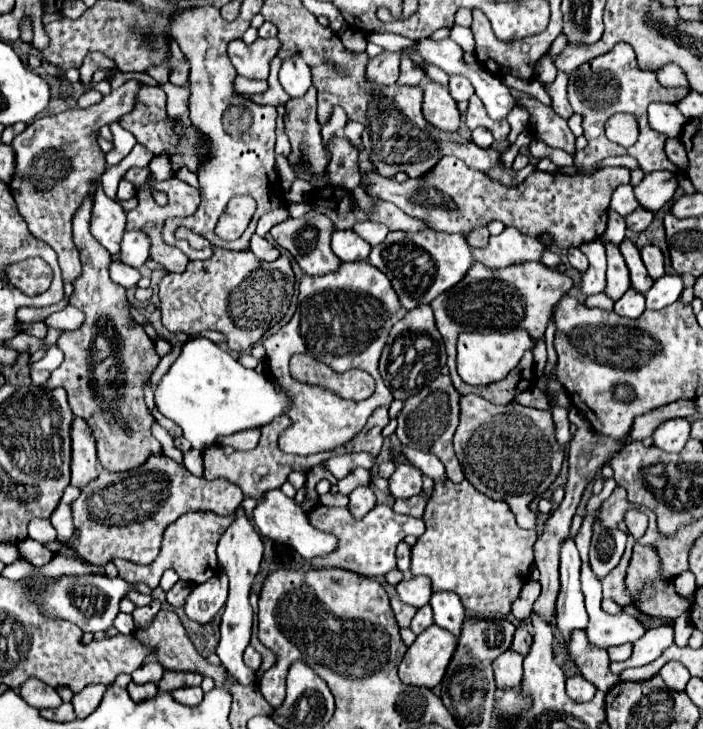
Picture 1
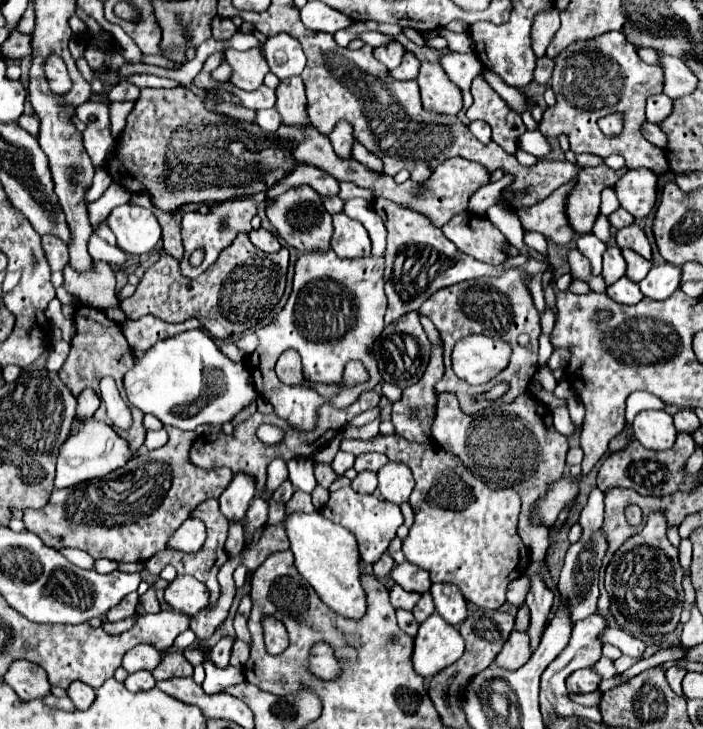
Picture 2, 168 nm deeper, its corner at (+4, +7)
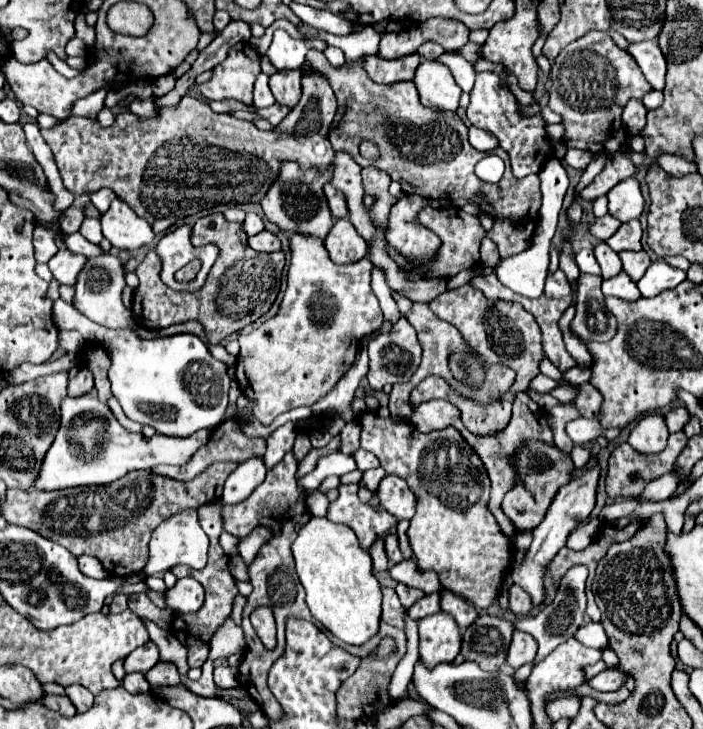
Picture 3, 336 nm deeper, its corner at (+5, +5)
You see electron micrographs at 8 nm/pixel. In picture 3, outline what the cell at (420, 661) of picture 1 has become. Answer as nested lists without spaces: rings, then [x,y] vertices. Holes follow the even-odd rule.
[[[440,611],[436,615],[422,619],[418,627],[420,627],[420,659],[428,667],[456,659],[462,645],[462,633],[452,615]]]

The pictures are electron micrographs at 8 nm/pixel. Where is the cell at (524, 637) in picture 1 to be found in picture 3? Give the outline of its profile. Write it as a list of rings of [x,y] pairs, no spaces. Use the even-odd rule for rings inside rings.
[[[512,585],[512,587],[508,589],[508,595],[510,595],[510,609],[512,609],[516,615],[526,615],[526,613],[532,609],[530,595],[526,595],[518,585]]]

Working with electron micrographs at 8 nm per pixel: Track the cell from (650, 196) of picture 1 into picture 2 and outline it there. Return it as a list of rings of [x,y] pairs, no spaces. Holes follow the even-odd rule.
[[[629,169],[617,183],[615,193],[623,209],[635,219],[643,219],[657,199],[657,175],[651,169]]]

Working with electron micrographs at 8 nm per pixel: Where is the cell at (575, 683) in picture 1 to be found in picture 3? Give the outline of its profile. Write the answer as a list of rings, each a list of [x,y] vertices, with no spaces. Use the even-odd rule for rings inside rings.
[[[606,669],[600,675],[596,675],[594,679],[586,681],[590,687],[598,689],[598,691],[618,691],[626,681],[626,673],[620,669]]]

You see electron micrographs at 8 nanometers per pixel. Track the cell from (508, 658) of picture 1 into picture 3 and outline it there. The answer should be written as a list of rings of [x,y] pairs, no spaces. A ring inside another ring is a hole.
[[[514,631],[510,649],[508,649],[508,665],[512,669],[518,669],[526,663],[532,663],[536,657],[536,649],[538,645],[534,643],[534,637],[522,631]]]

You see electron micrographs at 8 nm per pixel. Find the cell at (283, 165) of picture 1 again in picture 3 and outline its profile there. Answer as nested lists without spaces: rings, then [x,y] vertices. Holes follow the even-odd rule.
[[[274,103],[274,105],[266,107],[266,109],[258,109],[258,115],[264,117],[264,119],[268,119],[272,125],[278,125],[290,111],[292,111],[290,107],[280,105],[280,103]]]

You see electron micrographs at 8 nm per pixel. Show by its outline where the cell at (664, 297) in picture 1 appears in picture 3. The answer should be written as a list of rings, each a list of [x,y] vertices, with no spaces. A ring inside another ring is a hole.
[[[654,261],[646,269],[646,275],[638,281],[638,289],[642,297],[654,297],[664,289],[676,287],[678,283],[682,283],[682,279],[686,279],[686,271],[674,269],[666,261]]]

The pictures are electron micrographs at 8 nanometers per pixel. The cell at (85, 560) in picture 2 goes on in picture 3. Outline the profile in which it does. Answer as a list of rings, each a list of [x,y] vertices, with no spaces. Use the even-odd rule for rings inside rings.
[[[82,555],[82,557],[78,557],[78,563],[80,563],[82,571],[84,571],[88,577],[96,577],[96,579],[108,577],[108,573],[104,571],[104,567],[100,565],[100,561],[98,561],[96,557],[90,557],[90,555]]]

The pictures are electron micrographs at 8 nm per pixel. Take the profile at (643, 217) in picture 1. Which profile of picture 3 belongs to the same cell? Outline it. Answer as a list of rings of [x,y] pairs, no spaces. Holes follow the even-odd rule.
[[[604,215],[604,217],[596,217],[594,223],[588,225],[588,231],[592,237],[600,239],[600,241],[606,241],[608,237],[612,237],[616,233],[616,229],[620,227],[618,219],[612,217],[612,215]]]

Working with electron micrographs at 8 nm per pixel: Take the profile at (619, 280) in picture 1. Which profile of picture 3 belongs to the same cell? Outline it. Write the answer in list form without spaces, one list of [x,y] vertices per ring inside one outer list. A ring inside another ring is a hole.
[[[598,243],[594,247],[594,257],[602,269],[604,279],[610,279],[622,271],[622,263],[620,263],[618,253],[614,253],[606,243]]]

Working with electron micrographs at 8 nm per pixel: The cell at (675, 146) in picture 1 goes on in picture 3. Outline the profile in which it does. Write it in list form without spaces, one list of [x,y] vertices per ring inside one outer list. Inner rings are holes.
[[[630,99],[630,101],[626,103],[624,113],[622,113],[622,121],[626,123],[626,127],[628,127],[632,133],[640,131],[640,129],[646,125],[646,111],[648,111],[648,109],[646,109],[644,103],[638,101],[638,99]]]

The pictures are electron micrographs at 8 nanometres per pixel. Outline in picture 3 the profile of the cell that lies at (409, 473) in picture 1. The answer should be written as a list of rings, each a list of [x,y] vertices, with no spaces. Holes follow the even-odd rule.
[[[386,475],[378,487],[380,507],[394,515],[398,521],[412,519],[416,511],[416,499],[404,479],[396,475]]]

